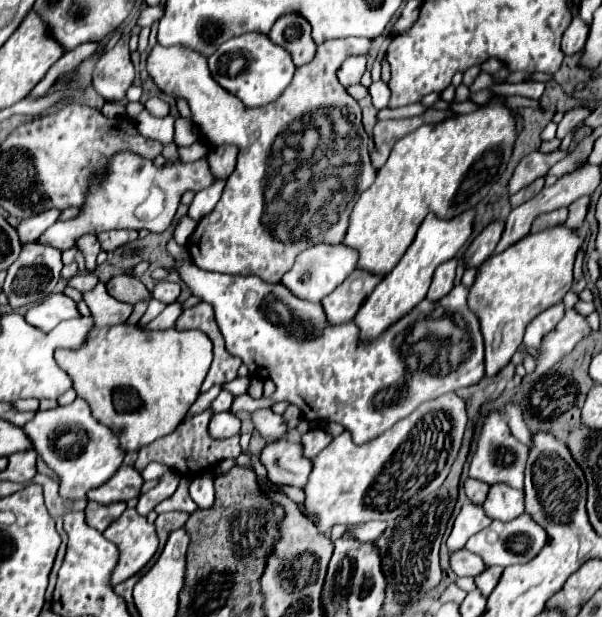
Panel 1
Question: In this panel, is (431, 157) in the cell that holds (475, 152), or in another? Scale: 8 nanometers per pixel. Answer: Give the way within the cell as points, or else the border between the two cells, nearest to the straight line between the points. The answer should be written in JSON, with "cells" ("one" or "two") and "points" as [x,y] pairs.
{"cells":"one","points":[[457,174]]}

